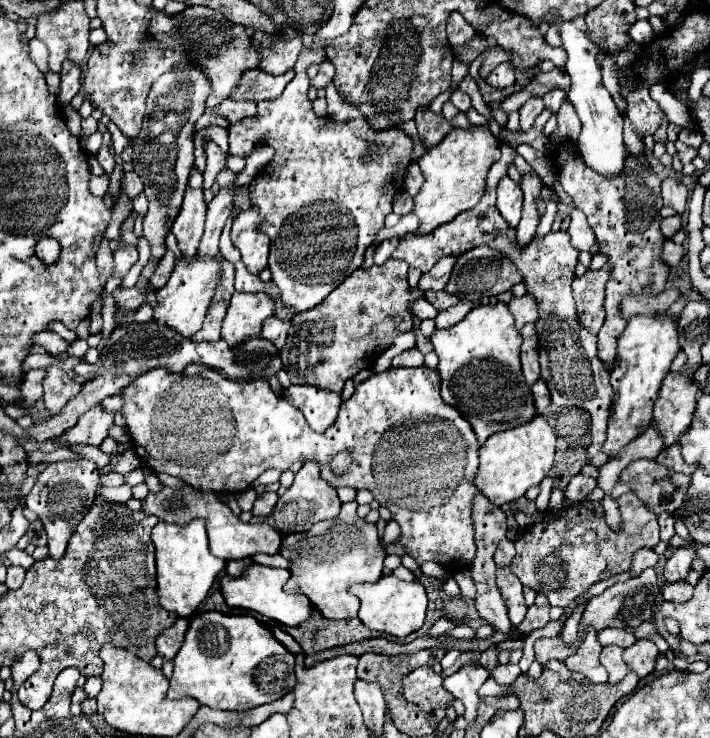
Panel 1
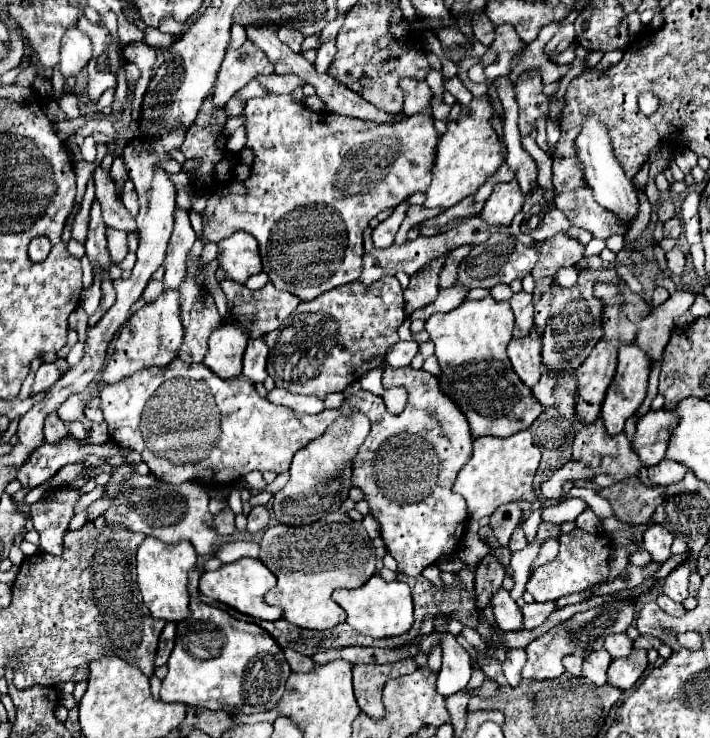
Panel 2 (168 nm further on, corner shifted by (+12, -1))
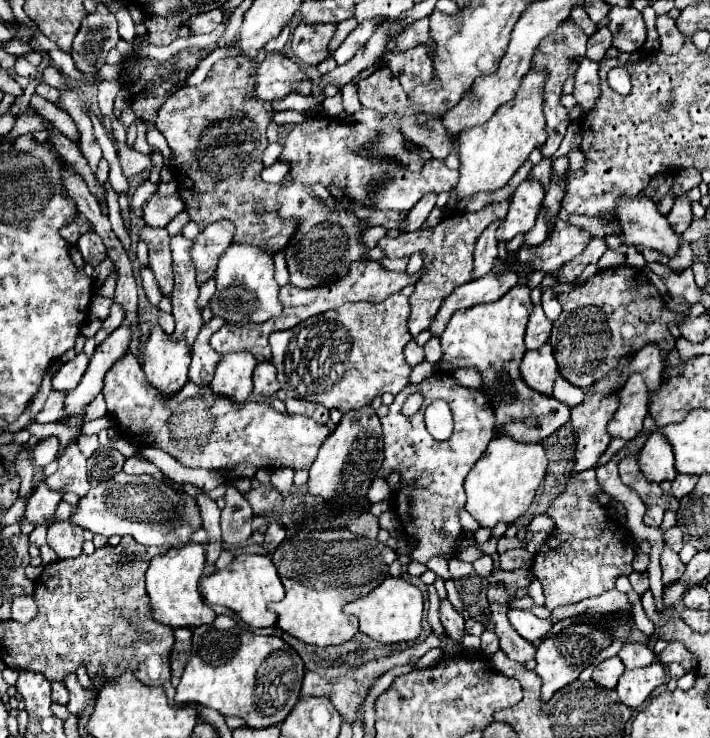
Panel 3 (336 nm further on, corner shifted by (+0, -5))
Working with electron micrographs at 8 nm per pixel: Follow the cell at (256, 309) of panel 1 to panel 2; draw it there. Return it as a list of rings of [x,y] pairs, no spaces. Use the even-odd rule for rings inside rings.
[[[222,327],[212,331],[204,365],[222,379],[234,379],[242,373],[242,355],[246,351],[244,333],[238,327]]]

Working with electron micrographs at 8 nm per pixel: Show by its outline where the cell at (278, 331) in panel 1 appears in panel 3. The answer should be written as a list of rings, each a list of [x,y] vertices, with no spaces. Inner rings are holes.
[[[272,361],[258,363],[254,369],[254,393],[258,393],[260,400],[267,400],[275,396],[280,389],[276,379],[276,367]]]

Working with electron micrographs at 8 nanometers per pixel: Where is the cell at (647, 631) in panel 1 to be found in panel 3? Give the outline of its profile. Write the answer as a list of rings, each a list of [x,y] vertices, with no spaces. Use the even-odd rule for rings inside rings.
[[[668,643],[666,649],[664,649],[662,653],[658,653],[658,661],[660,661],[662,665],[668,665],[668,663],[676,661],[676,663],[680,663],[686,671],[692,669],[692,655],[690,655],[690,651],[688,651],[682,643]]]

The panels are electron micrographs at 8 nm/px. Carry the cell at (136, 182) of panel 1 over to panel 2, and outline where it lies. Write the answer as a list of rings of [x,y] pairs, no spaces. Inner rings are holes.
[[[126,181],[124,185],[124,193],[122,193],[122,203],[126,205],[126,209],[136,217],[138,215],[138,195],[136,195],[136,189],[134,189],[134,183],[132,181]]]

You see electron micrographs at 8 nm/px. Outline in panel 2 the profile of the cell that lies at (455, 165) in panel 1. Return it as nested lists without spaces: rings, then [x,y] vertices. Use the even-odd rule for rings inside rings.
[[[482,95],[474,97],[466,107],[462,107],[458,121],[448,123],[448,131],[440,137],[438,143],[436,163],[432,169],[434,177],[426,191],[426,209],[454,207],[464,197],[476,193],[486,183],[486,179],[492,177],[504,163],[504,147],[498,139],[498,133],[492,129],[492,117],[498,117],[498,113],[494,111],[490,97]]]

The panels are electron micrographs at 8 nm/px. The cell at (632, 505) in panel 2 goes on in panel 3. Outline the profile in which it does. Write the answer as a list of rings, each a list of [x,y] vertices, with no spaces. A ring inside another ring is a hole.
[[[648,507],[644,515],[644,523],[650,527],[658,527],[662,523],[662,515],[664,515],[662,507]]]

